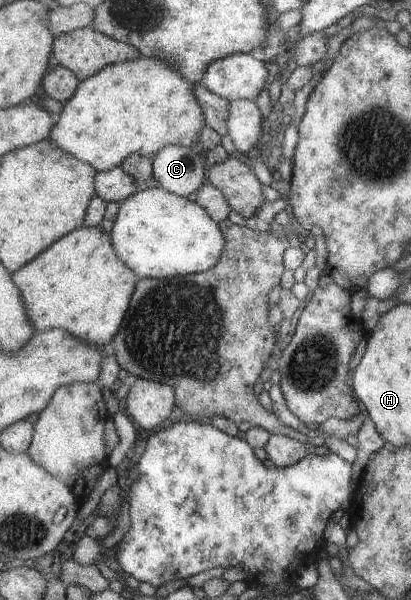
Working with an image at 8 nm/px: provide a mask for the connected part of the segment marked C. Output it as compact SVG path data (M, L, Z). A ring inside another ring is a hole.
M168 145L153 158L153 178L158 182L158 186L183 197L190 196L192 192L199 191L204 186L207 168L205 162L200 160L198 147Z

